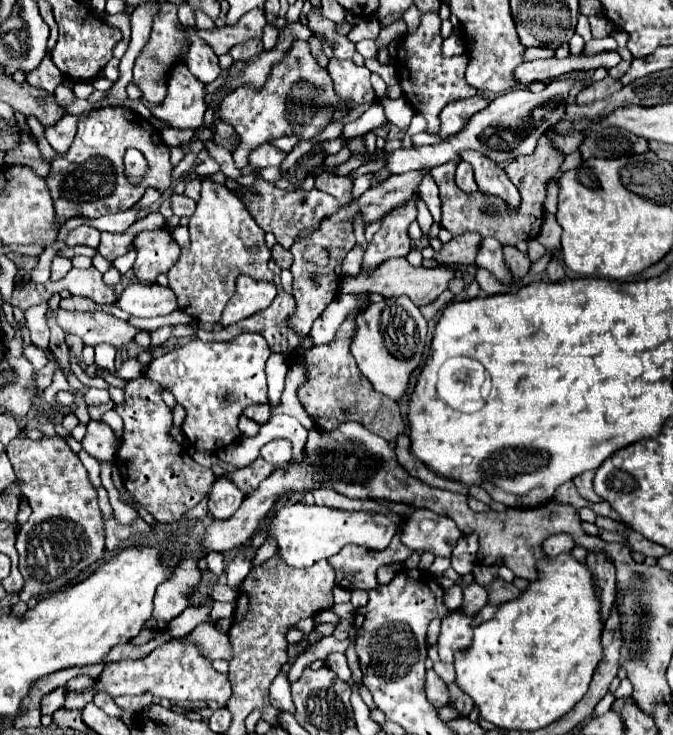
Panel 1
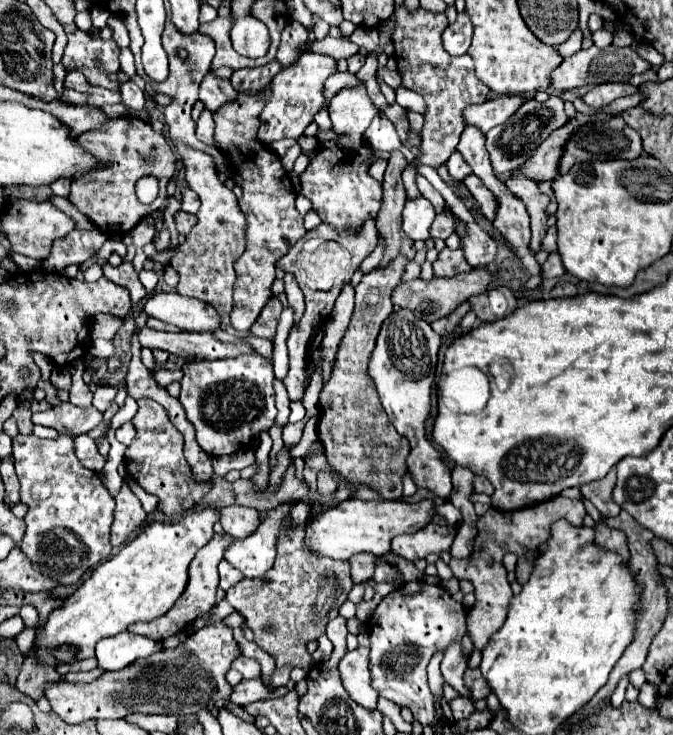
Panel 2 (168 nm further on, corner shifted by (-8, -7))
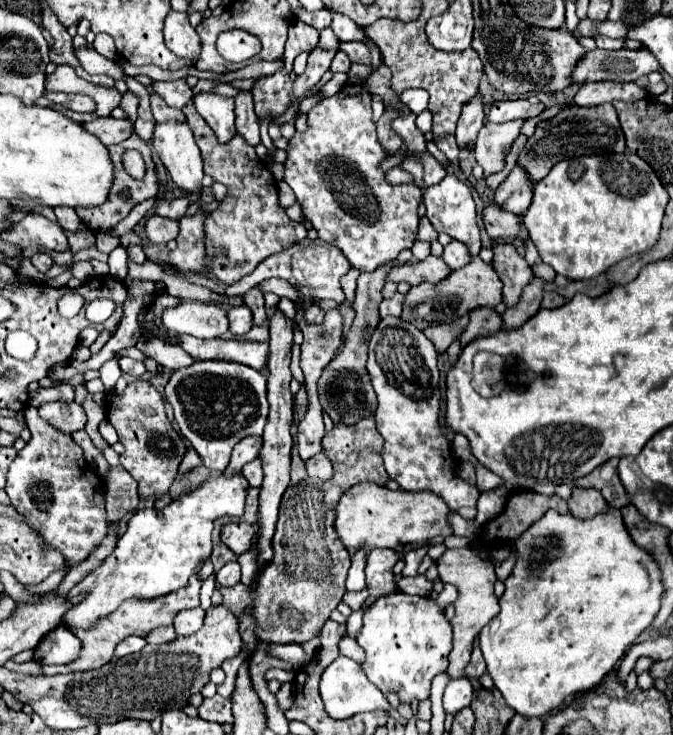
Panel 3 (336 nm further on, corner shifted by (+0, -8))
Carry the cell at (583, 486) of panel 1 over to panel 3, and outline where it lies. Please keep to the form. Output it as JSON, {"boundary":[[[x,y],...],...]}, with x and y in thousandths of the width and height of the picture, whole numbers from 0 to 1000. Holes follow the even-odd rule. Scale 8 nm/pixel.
{"boundary":[[[905,624],[902,630],[896,630],[893,635],[887,635],[887,641],[863,649],[854,654],[857,663],[881,663],[887,668],[893,668],[893,673],[899,676],[899,682],[908,687],[908,690],[929,690],[935,687],[935,673],[920,652],[920,644],[917,644],[917,630],[920,624]]]}

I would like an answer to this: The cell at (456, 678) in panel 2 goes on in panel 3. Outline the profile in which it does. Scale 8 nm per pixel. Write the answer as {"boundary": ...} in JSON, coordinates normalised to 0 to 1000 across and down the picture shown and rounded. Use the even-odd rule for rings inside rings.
{"boundary":[[[667,927],[661,946],[658,946],[658,962],[667,973],[679,973],[688,962],[697,962],[703,951],[703,935],[697,927]]]}

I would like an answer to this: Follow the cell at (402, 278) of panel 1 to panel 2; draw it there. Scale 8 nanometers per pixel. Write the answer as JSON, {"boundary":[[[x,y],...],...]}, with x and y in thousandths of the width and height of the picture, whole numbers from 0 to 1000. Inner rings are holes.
{"boundary":[[[706,365],[700,370],[691,373],[679,373],[673,378],[640,378],[640,381],[629,381],[629,378],[617,378],[608,384],[593,384],[584,392],[581,408],[584,414],[596,416],[596,419],[608,419],[614,422],[623,433],[632,433],[637,441],[649,433],[664,430],[667,424],[673,424],[685,411],[691,411],[697,403],[703,400],[715,400],[721,397],[724,386],[733,384],[733,373],[721,365]]]}

